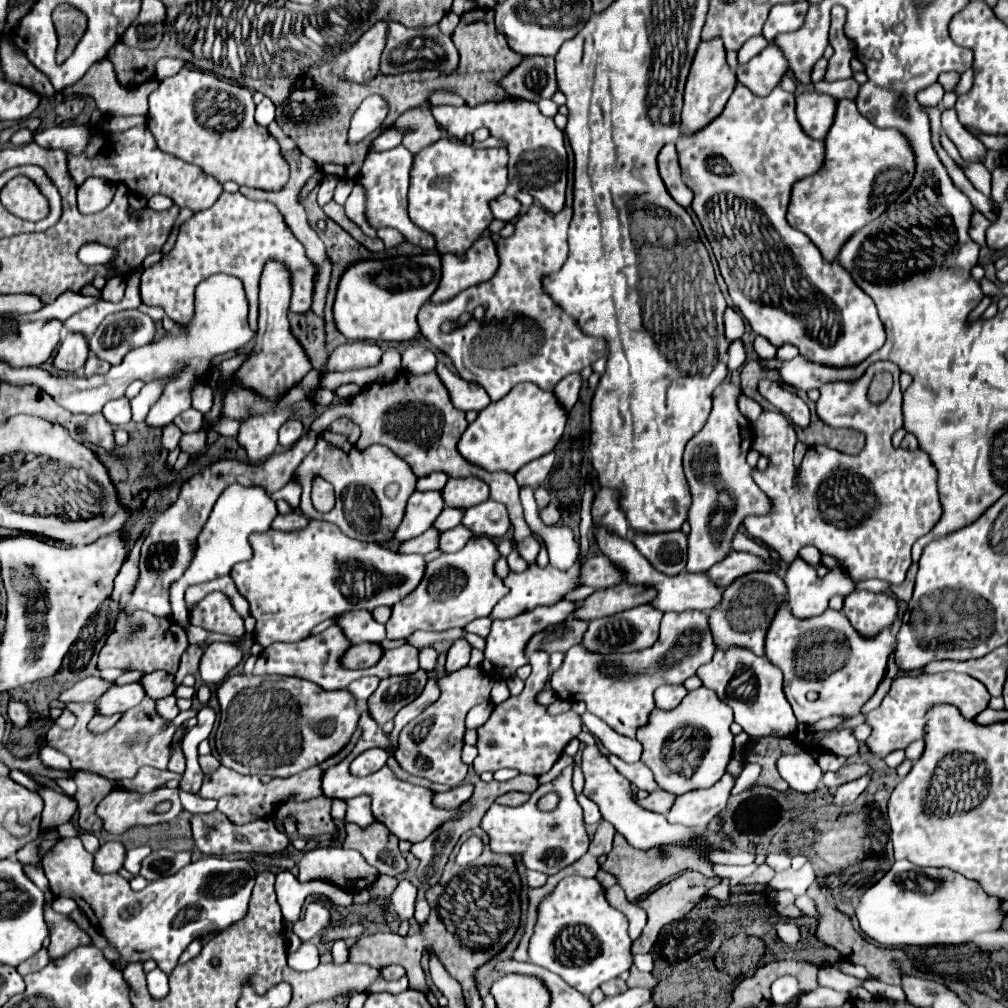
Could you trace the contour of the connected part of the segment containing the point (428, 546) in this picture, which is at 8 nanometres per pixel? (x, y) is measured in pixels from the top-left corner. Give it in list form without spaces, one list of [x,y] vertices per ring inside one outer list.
[[[430,528],[422,536],[416,536],[416,538],[410,538],[406,542],[402,542],[398,552],[402,552],[402,554],[426,554],[426,552],[432,552],[432,550],[438,548],[438,536],[440,536],[440,532]]]

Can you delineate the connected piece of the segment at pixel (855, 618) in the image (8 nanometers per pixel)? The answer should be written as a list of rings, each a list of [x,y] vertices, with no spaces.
[[[852,592],[844,598],[842,612],[862,636],[870,638],[898,620],[898,600],[892,594]]]

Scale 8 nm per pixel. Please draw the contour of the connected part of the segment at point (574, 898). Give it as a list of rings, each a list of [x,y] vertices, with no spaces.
[[[566,876],[538,904],[538,920],[528,944],[528,960],[554,974],[588,996],[602,982],[608,982],[632,966],[628,920],[604,898],[596,878]]]

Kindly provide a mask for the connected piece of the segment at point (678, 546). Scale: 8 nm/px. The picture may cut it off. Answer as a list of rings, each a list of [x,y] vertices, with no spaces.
[[[682,530],[662,534],[636,534],[632,542],[660,572],[676,576],[678,572],[686,570],[688,536]]]

